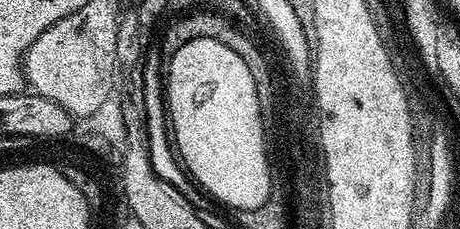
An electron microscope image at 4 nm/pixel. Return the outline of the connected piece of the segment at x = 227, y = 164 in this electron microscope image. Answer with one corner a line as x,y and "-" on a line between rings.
198,38
189,40
177,52
170,55
165,66
165,97
167,112
171,115
171,131
175,133
175,149
180,158
201,180
208,194
216,203
224,202
232,211
256,210
272,197
271,172
267,140
264,138
262,112
259,108
258,90
255,77
249,72
241,56
221,40

